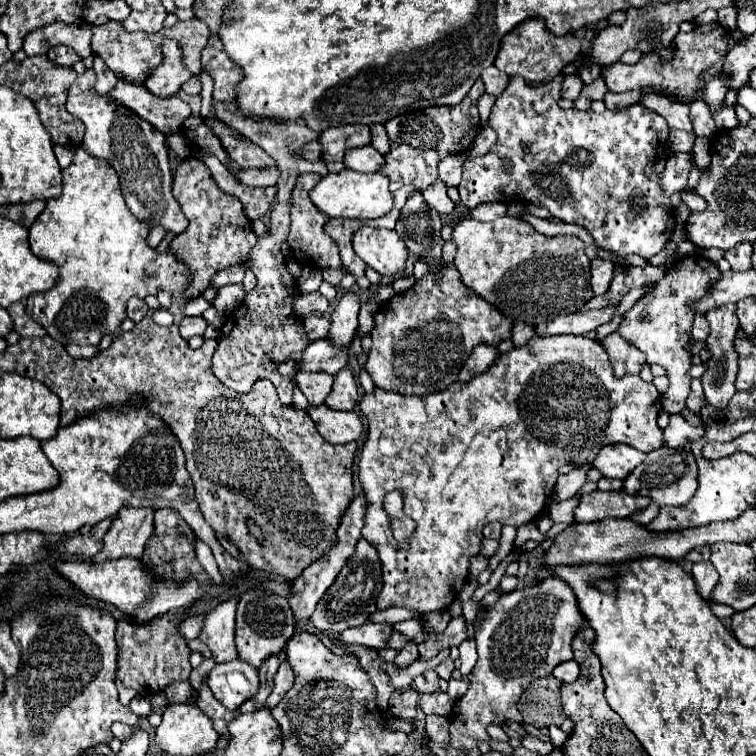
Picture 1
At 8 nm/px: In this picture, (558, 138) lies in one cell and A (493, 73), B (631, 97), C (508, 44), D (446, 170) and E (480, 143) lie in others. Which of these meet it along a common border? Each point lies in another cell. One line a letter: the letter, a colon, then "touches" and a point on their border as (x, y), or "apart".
A: touches (505, 88)
B: touches (623, 108)
C: touches (537, 84)
D: touches (462, 173)
E: touches (491, 146)

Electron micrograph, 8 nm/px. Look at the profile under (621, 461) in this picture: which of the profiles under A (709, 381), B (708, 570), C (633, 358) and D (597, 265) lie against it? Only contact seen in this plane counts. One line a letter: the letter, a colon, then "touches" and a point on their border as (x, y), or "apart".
A: apart
B: apart
C: apart
D: apart

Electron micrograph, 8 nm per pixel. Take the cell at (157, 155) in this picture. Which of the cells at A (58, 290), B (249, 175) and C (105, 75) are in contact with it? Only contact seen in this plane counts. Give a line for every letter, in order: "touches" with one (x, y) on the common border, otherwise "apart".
A: touches (119, 186)
B: apart
C: touches (93, 84)

